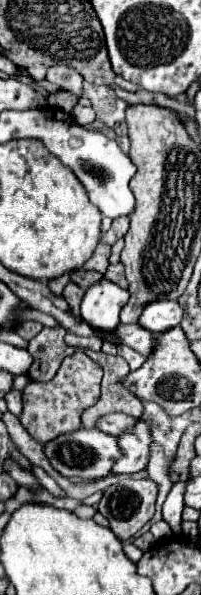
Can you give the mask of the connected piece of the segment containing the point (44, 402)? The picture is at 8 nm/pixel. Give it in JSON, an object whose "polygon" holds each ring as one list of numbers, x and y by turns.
{"polygon":[[75,352,67,356,57,370,55,378,49,382,29,382,23,388,23,412,19,422,31,434,33,440,45,444,49,438,57,438,57,434,73,432,81,428,81,414,99,398,99,384,103,377,103,370,97,362,93,362,87,354]]}

